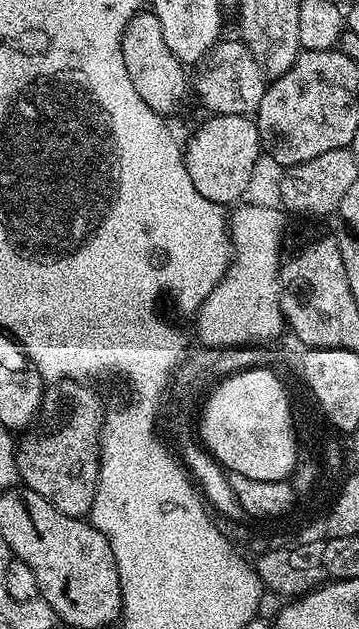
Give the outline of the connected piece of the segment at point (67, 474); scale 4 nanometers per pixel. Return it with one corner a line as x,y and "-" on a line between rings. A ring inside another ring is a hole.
51,382
42,392
42,409
36,422
16,443
19,480
56,505
60,513
77,519
89,516
102,464
104,399
102,403
93,389
85,382

